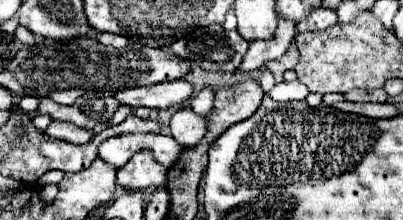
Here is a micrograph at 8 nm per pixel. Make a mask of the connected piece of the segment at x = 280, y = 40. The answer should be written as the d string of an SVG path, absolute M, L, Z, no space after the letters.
M279 19L279 27L277 27L275 37L269 39L269 41L253 41L253 43L249 45L249 51L247 51L247 55L243 57L243 63L239 65L237 73L257 71L257 69L261 69L267 61L279 59L279 57L289 49L289 43L293 41L295 35L297 35L295 23Z

